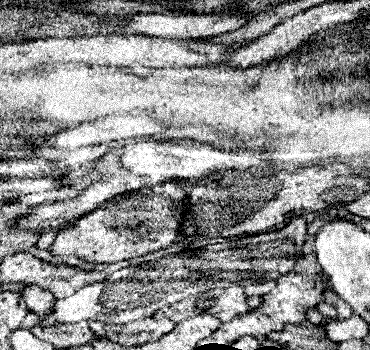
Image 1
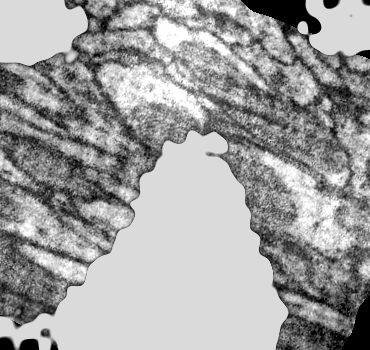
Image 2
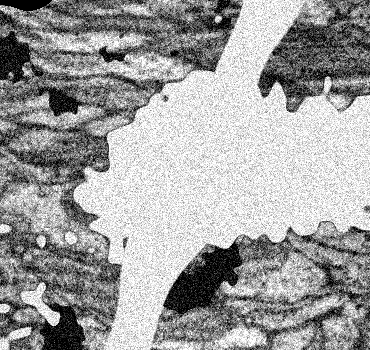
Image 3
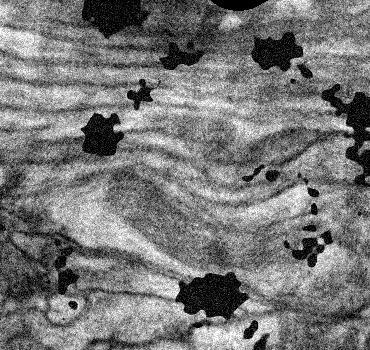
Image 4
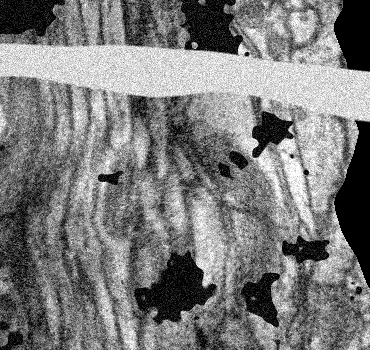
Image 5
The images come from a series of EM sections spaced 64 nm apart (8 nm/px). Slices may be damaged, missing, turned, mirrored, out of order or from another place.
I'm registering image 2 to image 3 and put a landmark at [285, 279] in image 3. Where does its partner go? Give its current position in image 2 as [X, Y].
[131, 79]

